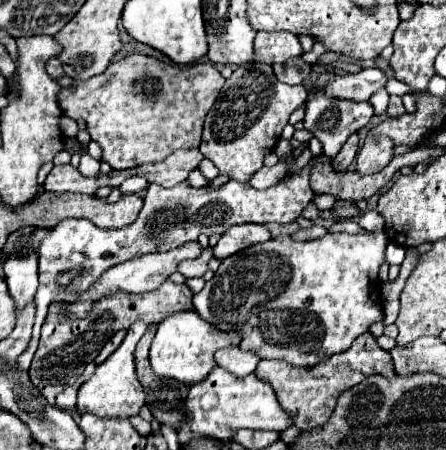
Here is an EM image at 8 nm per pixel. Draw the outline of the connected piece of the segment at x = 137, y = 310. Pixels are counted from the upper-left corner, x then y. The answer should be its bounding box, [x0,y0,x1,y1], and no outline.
[29,281,193,405]

